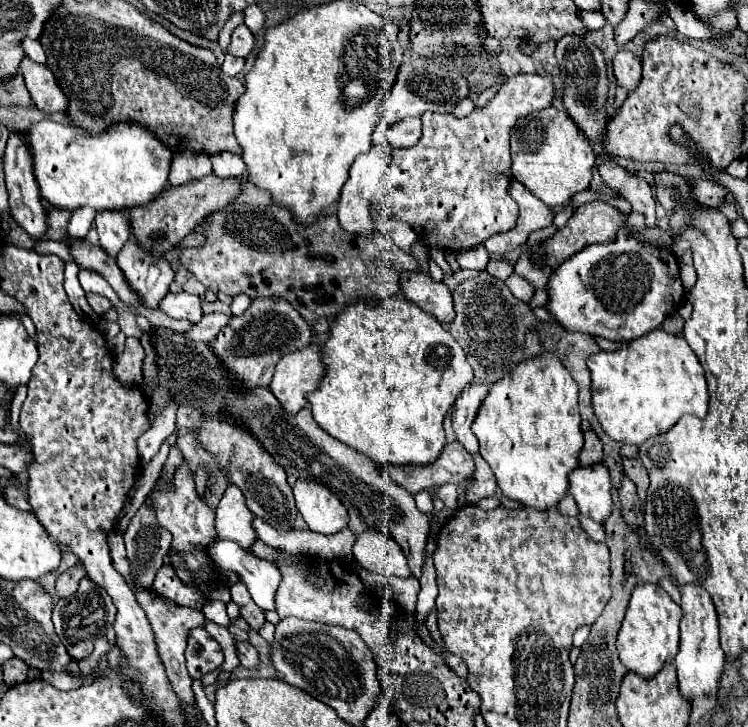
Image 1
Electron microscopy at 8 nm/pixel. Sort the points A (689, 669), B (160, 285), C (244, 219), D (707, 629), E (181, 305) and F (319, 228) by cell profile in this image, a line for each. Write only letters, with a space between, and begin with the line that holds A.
A D
B
C F
E

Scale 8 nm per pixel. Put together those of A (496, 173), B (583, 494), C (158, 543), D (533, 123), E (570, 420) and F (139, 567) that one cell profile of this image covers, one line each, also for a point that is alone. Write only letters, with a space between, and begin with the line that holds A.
A
B
C F
D
E

